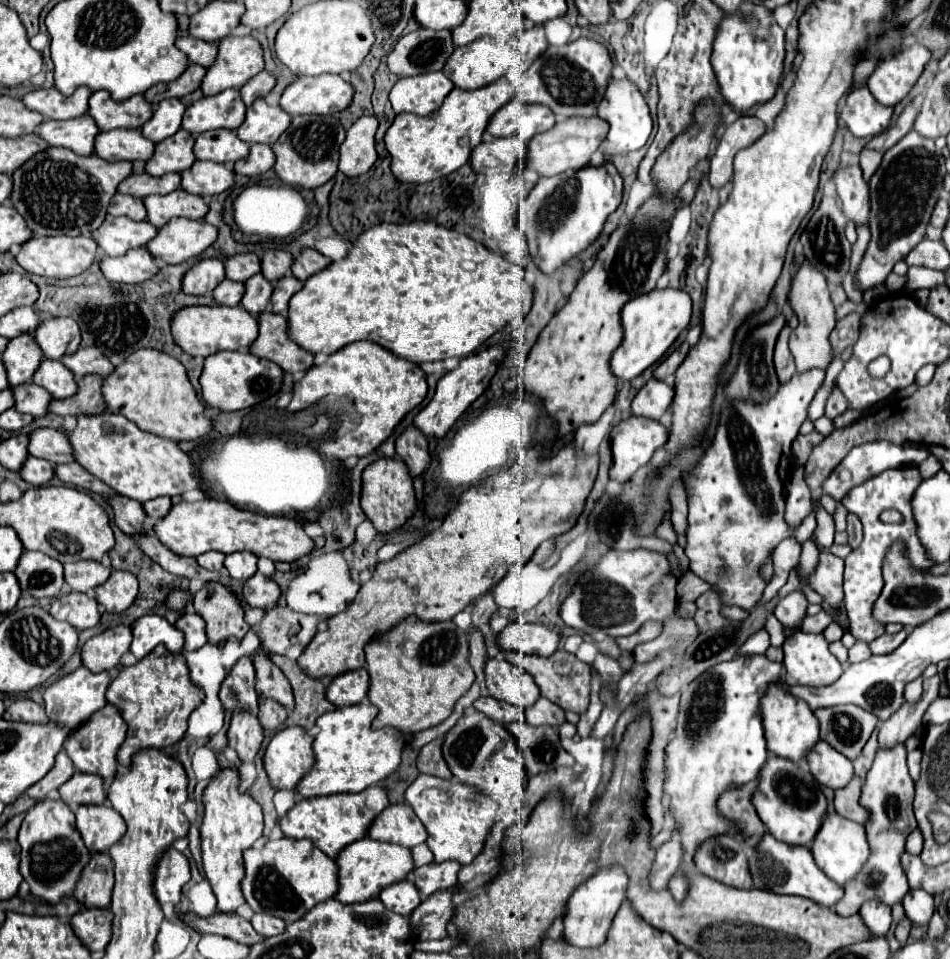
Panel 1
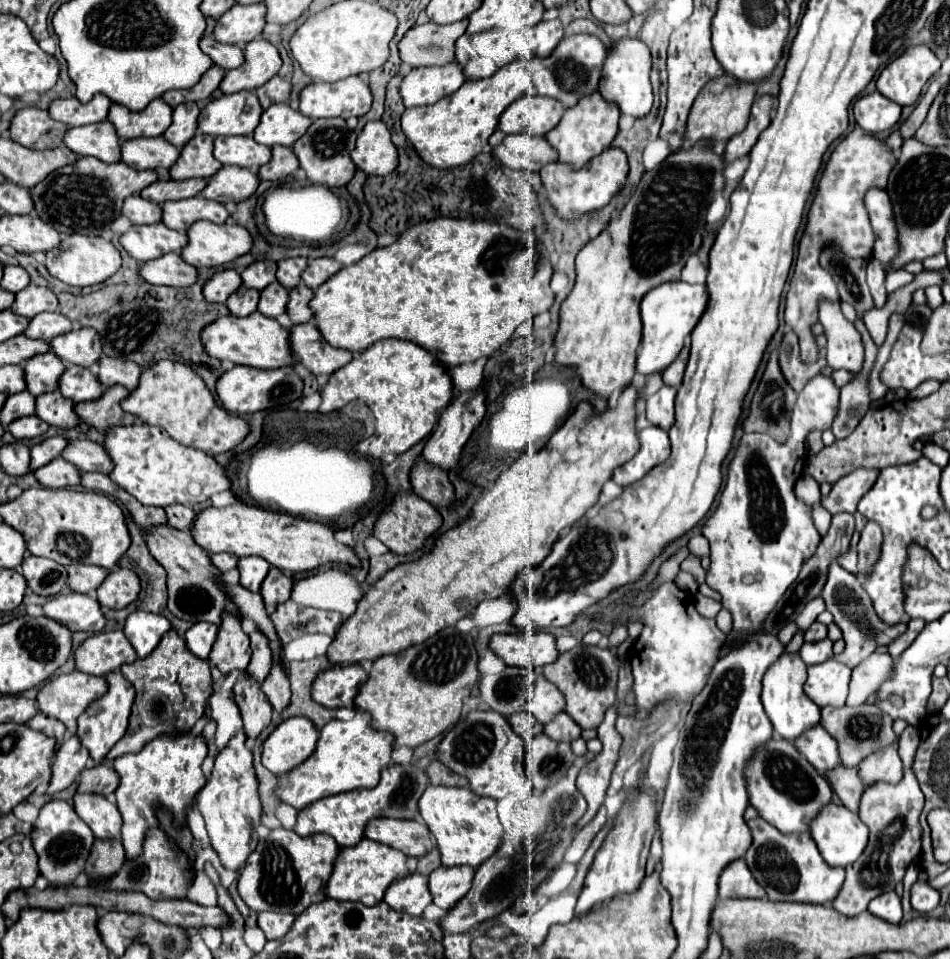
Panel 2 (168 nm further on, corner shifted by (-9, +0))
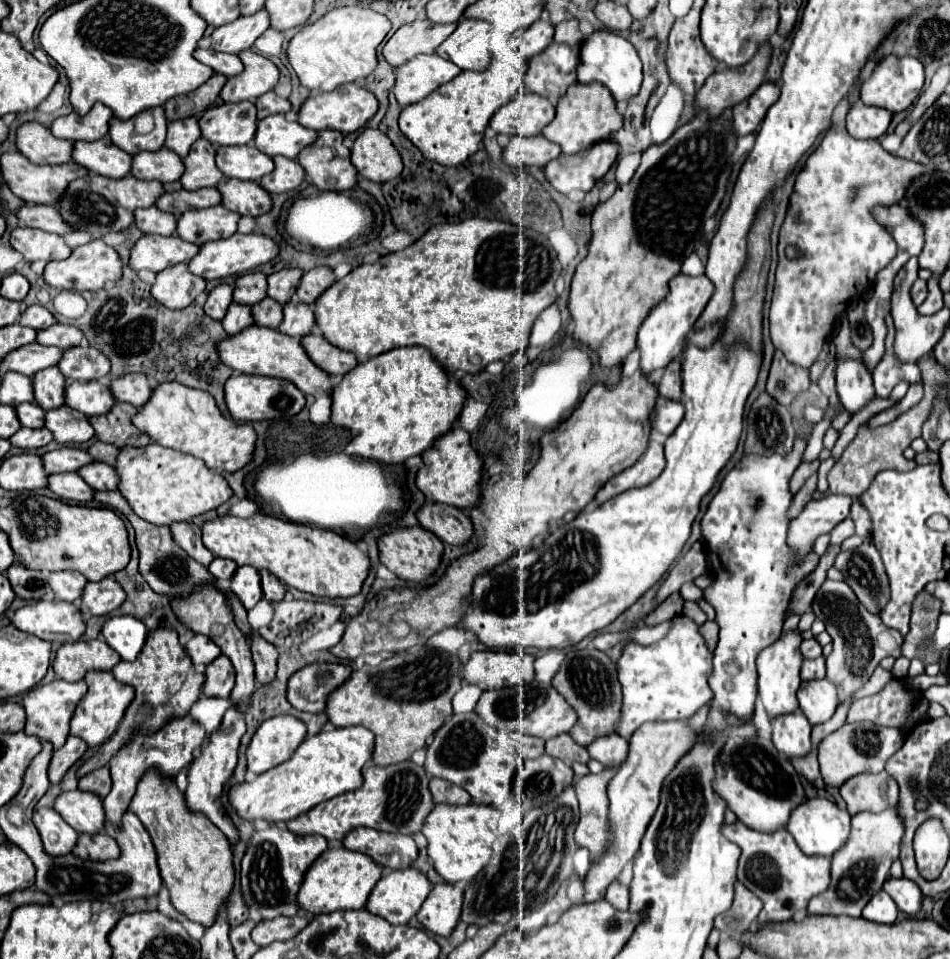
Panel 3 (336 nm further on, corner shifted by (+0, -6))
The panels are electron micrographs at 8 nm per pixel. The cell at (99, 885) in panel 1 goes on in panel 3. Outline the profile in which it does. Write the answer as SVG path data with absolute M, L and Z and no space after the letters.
M81 834L77 840L77 846L73 848L73 854L83 860L115 860L119 856L119 844L105 836L105 834Z

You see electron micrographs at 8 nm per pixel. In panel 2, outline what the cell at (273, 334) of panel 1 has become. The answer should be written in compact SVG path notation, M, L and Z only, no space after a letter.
M314 322L298 324L290 330L290 346L296 364L302 364L312 374L332 374L352 360L352 352L330 346Z

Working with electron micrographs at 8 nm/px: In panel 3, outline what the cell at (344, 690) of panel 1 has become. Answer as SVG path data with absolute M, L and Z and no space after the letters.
M309 664L289 678L287 700L303 712L325 712L329 694L349 676L351 668L345 664Z

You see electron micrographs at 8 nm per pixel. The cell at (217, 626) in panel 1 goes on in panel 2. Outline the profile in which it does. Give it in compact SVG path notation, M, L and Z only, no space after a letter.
M224 616L224 624L220 626L218 640L210 652L210 662L228 676L232 670L244 670L250 662L250 638L242 630L240 620L232 620L232 616Z

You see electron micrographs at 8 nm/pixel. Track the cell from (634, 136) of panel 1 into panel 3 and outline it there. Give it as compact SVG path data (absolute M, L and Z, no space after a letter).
M599 30L599 32L593 32L581 44L581 64L577 70L577 80L583 84L599 82L599 84L607 86L617 102L631 100L637 96L637 92L641 88L643 66L641 66L641 60L639 60L635 46L627 38L613 34L613 32L607 32L607 30Z

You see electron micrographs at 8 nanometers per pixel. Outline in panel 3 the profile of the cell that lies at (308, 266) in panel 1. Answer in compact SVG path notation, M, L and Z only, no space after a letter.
M319 266L303 274L299 282L299 290L295 292L297 298L305 304L313 304L331 284L335 282L335 274L329 266Z

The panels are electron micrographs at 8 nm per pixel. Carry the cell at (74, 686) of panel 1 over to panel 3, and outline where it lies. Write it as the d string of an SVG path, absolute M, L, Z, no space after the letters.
M53 680L47 686L31 688L23 698L23 708L27 712L25 734L39 736L41 740L49 740L53 744L53 748L61 748L69 736L69 720L73 716L73 710L85 694L87 694L85 680L79 680L79 682Z

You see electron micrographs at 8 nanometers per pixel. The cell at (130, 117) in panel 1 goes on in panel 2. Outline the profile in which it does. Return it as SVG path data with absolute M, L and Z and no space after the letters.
M156 98L142 112L132 112L122 104L112 104L108 120L114 124L120 140L132 140L140 136L162 136L172 124L172 108Z

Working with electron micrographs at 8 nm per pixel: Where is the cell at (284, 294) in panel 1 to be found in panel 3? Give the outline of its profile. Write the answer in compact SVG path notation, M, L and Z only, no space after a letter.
M293 298L291 302L287 302L287 306L283 306L283 322L279 326L279 332L301 338L311 332L313 324L315 324L315 316L305 302Z

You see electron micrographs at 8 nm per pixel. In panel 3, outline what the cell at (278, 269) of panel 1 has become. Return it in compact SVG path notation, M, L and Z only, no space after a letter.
M285 268L285 270L279 270L279 272L273 272L269 276L269 290L267 294L271 298L275 298L279 304L285 304L291 300L297 284L299 284L299 278L303 276L303 270L299 268Z

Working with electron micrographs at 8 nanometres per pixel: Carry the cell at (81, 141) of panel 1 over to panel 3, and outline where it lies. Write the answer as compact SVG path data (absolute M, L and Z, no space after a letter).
M109 136L99 138L99 142L73 142L71 156L89 172L109 178L123 178L131 170L131 154L117 148Z

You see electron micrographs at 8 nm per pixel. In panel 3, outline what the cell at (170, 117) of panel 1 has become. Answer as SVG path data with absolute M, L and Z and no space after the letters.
M183 118L183 120L175 120L167 124L167 140L165 140L165 148L173 150L175 154L179 154L181 158L187 156L191 144L201 136L199 132L199 124L197 118Z

